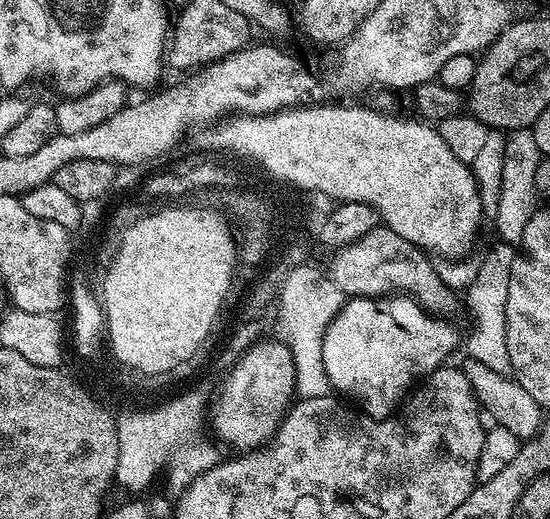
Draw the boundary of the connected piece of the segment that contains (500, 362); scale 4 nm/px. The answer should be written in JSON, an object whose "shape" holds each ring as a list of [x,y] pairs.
{"shape":[[[500,240],[493,243],[483,259],[478,262],[478,273],[474,282],[465,290],[463,295],[471,317],[471,331],[468,337],[465,337],[465,345],[467,341],[467,353],[471,361],[484,365],[489,371],[507,375],[511,373],[511,364],[509,363],[509,347],[505,343],[505,300],[508,299],[509,275],[511,274],[512,263],[518,256],[518,250],[516,246]]]}

